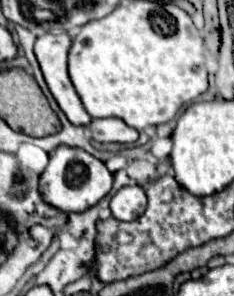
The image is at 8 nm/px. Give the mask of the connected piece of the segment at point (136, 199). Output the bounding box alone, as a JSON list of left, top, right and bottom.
[110,187,146,221]

